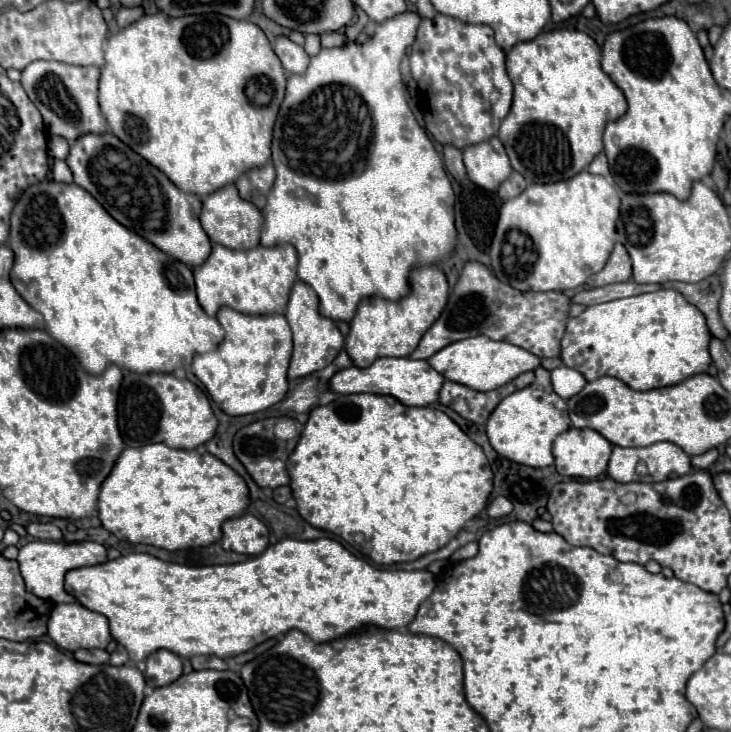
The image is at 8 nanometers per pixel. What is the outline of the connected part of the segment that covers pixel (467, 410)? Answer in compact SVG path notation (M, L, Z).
M524 372L518 378L514 378L512 382L504 384L496 390L478 392L478 390L472 390L468 386L446 380L442 390L440 390L440 404L450 406L462 418L466 418L474 424L484 424L488 420L488 416L492 414L492 410L500 404L500 400L504 400L512 392L526 388L532 382L534 382L534 372Z

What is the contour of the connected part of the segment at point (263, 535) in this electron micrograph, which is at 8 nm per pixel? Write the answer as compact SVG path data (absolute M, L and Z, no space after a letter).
M252 514L230 518L222 524L222 548L238 554L260 554L268 546L268 528Z

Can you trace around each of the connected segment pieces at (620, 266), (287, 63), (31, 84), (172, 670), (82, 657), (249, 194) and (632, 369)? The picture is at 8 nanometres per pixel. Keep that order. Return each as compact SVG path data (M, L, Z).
M616 244L612 256L608 258L606 266L590 276L588 286L608 286L614 282L626 282L632 278L632 266L630 266L630 256L622 244Z
M288 36L276 38L274 54L280 58L284 70L290 74L304 74L310 64L310 56L304 52L304 48L294 44Z
M36 60L22 70L20 82L28 98L40 110L48 134L58 134L66 140L74 140L86 132L102 134L108 130L98 106L98 78L100 68L96 66L72 66L64 62Z
M158 650L146 658L146 684L152 688L172 684L182 676L182 660L170 650Z
M76 650L74 658L86 664L106 664L110 660L110 654L106 650Z
M266 164L262 168L254 168L246 174L242 174L236 180L236 188L238 188L238 192L244 200L250 200L250 202L258 204L260 208L264 208L266 194L270 192L270 188L274 184L274 178L276 178L274 166Z
M656 290L650 294L588 306L580 316L568 320L560 348L560 360L568 368L578 370L586 380L596 380L600 376L614 376L620 378L624 384L628 384L632 390L654 390L678 384L694 374L706 372L710 364L708 342L710 332L704 314L696 306L692 306L680 292Z

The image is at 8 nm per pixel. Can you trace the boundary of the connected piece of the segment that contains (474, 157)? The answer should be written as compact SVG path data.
M492 136L486 142L466 148L464 164L466 164L468 178L476 186L490 190L490 192L494 192L512 172L506 150L496 136Z

